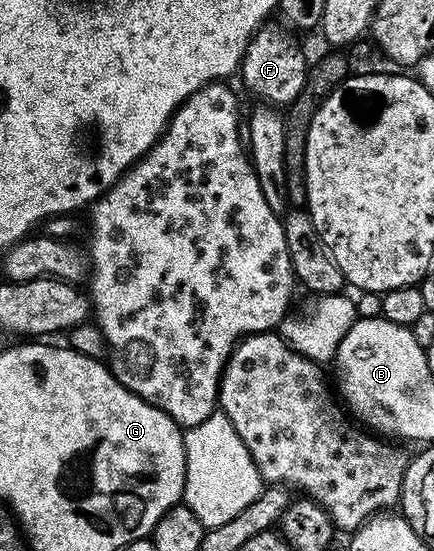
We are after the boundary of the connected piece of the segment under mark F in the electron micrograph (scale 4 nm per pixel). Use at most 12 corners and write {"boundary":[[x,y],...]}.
{"boundary":[[275,21],[255,32],[238,74],[256,100],[286,108],[309,59]]}

